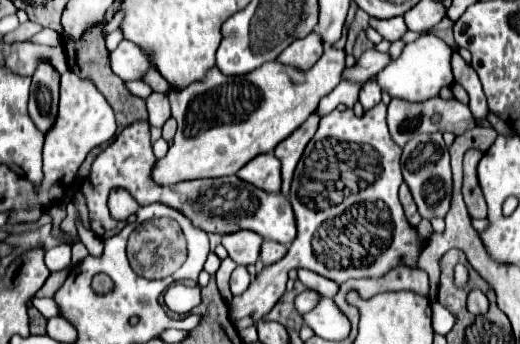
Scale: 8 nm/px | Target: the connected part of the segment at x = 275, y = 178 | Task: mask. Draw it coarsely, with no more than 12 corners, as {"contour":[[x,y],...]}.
{"contour":[[259,154],[239,178],[267,192],[281,192],[279,160]]}

